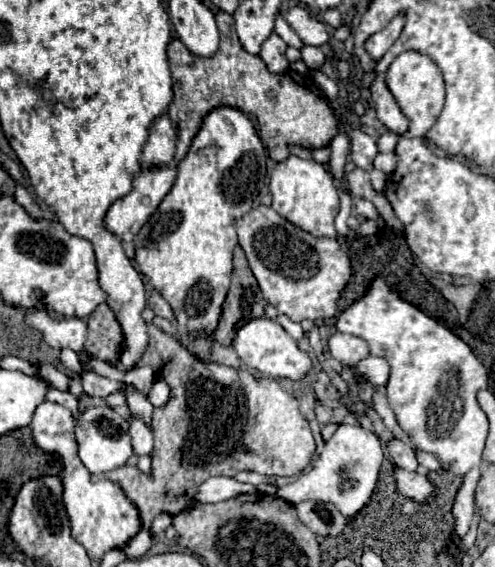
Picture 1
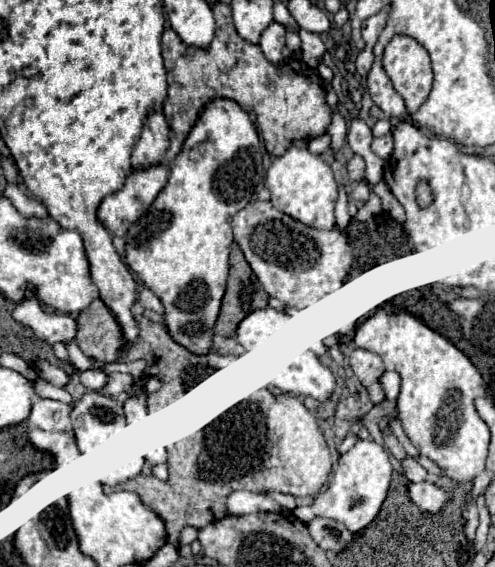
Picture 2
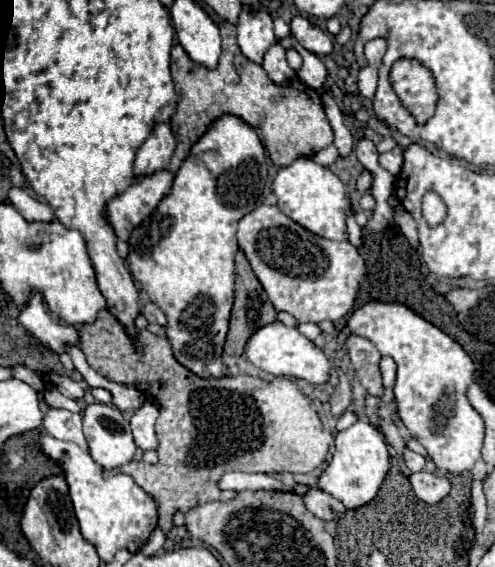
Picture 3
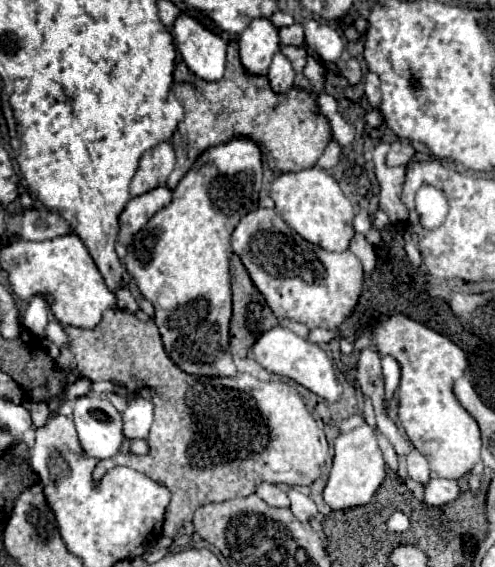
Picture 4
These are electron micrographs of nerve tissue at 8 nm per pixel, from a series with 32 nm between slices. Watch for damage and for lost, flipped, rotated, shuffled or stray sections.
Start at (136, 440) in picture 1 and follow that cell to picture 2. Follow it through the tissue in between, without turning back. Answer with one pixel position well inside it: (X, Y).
(135, 407)

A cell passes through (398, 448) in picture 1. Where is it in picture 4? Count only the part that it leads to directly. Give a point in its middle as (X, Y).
(418, 468)

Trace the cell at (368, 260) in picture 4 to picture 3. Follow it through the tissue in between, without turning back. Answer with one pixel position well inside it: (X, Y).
(356, 233)

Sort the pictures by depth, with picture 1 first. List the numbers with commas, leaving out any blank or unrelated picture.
1, 2, 3, 4

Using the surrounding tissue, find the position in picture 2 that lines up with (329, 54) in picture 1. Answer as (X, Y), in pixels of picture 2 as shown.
(328, 39)

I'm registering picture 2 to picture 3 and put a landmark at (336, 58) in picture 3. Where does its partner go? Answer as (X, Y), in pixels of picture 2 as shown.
(335, 39)

